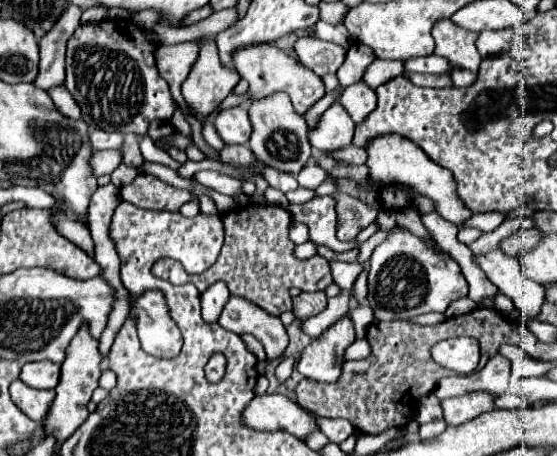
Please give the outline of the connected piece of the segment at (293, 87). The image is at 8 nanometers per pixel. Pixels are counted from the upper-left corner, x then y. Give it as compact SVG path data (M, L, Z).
M251 45L251 47L239 49L233 55L233 63L237 73L251 83L249 85L251 99L259 99L275 91L285 91L291 97L295 113L305 115L305 111L311 109L325 95L325 85L321 77L317 77L309 67L301 65L297 59L293 59L289 53L285 53L275 45Z

